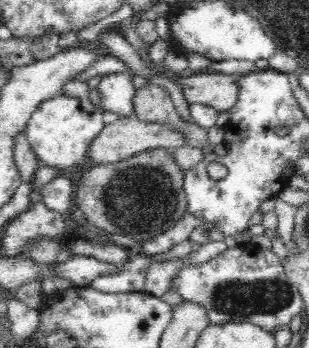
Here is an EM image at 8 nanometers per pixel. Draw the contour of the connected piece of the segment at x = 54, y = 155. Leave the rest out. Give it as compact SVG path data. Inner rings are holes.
M60 95L44 100L26 126L26 137L41 164L65 170L86 162L86 154L96 136L104 130L104 111L84 98Z

